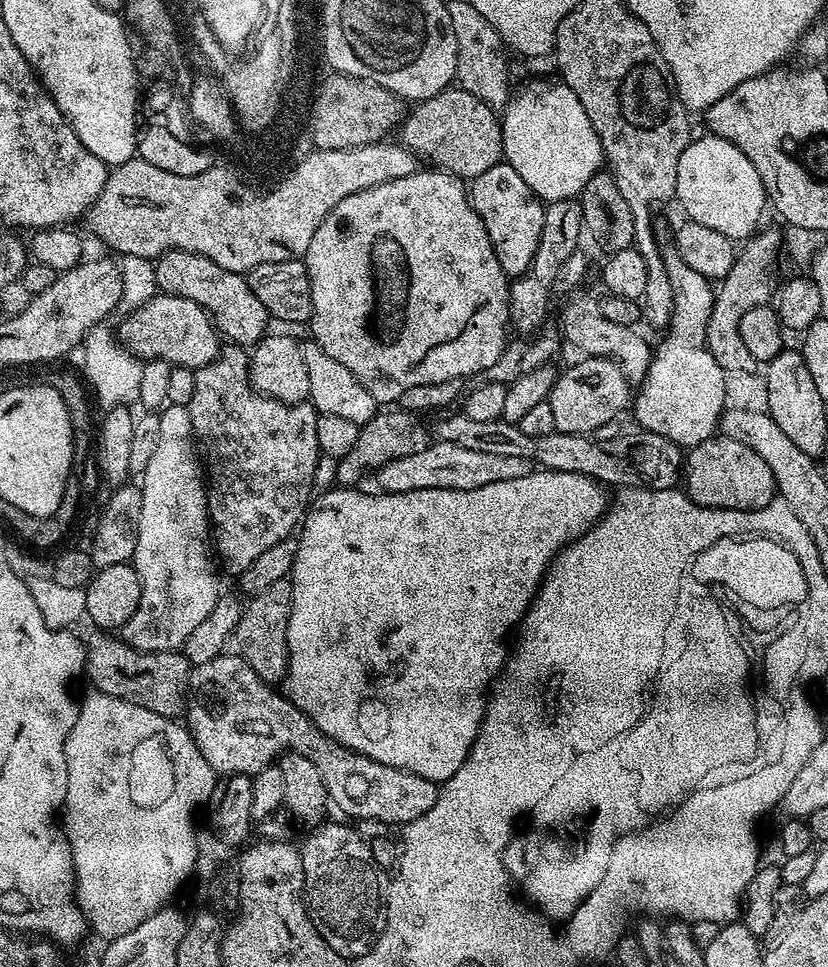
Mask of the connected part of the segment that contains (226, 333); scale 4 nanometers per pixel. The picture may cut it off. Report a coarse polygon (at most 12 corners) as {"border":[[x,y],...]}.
{"border":[[193,252],[155,261],[157,289],[198,302],[225,341],[255,346],[266,307],[241,273]]}

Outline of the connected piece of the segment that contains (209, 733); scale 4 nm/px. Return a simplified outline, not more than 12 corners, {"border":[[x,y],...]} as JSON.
{"border":[[235,654],[189,667],[186,727],[225,777],[291,749],[356,820],[403,826],[437,781],[351,752]]}

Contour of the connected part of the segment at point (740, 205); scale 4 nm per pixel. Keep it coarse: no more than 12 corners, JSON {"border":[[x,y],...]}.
{"border":[[711,134],[678,158],[675,203],[733,242],[756,235],[764,183]]}

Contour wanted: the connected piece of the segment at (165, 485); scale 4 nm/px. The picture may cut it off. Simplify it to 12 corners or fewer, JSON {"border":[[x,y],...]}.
{"border":[[159,413],[124,643],[175,652],[222,595],[190,414]]}

